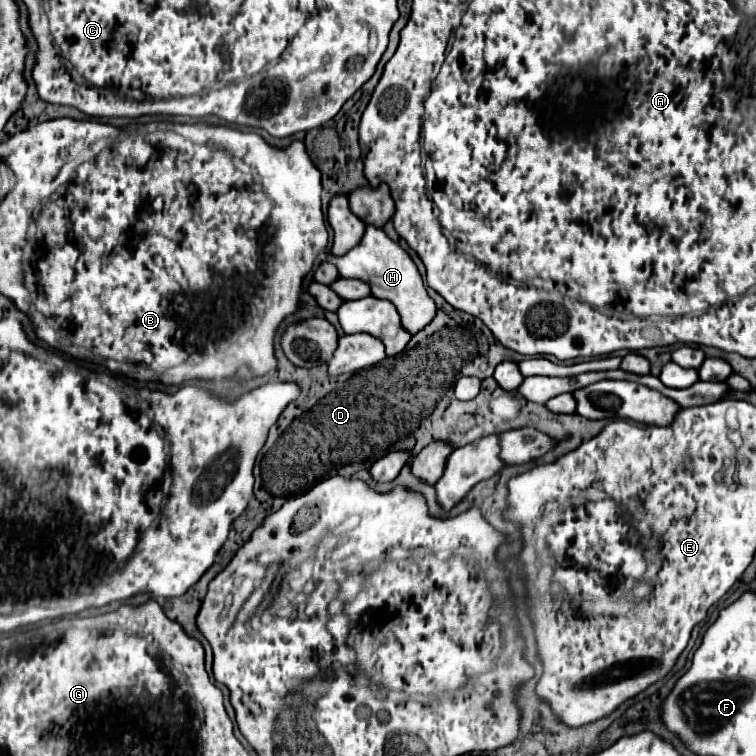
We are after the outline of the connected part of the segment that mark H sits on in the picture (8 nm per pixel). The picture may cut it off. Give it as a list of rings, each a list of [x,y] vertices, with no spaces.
[[[367,226],[365,236],[359,246],[355,246],[351,252],[347,252],[345,256],[339,256],[339,258],[329,254],[327,260],[339,268],[339,274],[343,278],[365,280],[371,286],[371,294],[375,298],[385,298],[385,300],[393,302],[397,312],[401,314],[405,330],[409,330],[411,334],[417,334],[421,328],[425,328],[433,320],[437,308],[435,308],[433,298],[427,294],[427,290],[423,286],[423,280],[421,280],[421,274],[419,274],[415,262],[381,228]]]

